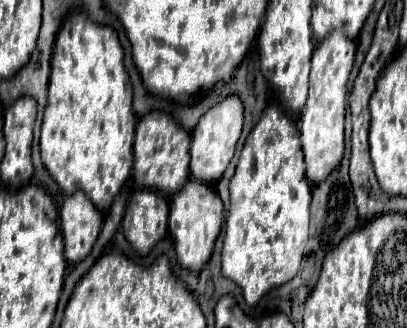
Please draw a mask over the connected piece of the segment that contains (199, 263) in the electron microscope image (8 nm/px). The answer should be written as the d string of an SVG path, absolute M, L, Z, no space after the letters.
M191 178L189 184L185 184L185 188L177 192L177 196L173 196L171 210L169 210L169 230L175 242L177 260L183 268L191 272L201 272L201 268L209 262L213 254L215 240L221 232L223 220L225 220L225 210L219 194L209 186L201 184L199 180Z

